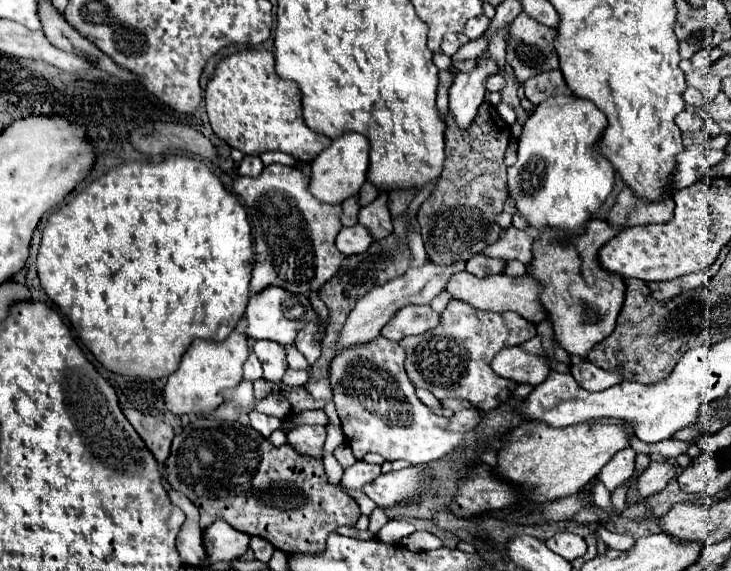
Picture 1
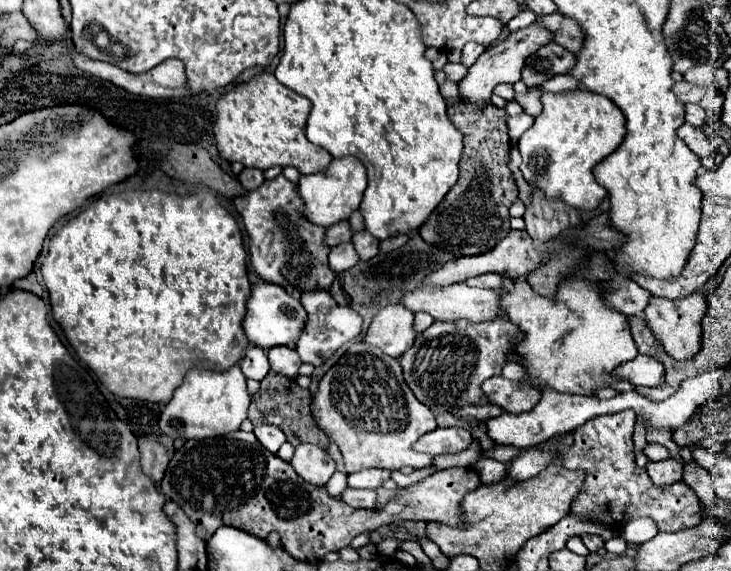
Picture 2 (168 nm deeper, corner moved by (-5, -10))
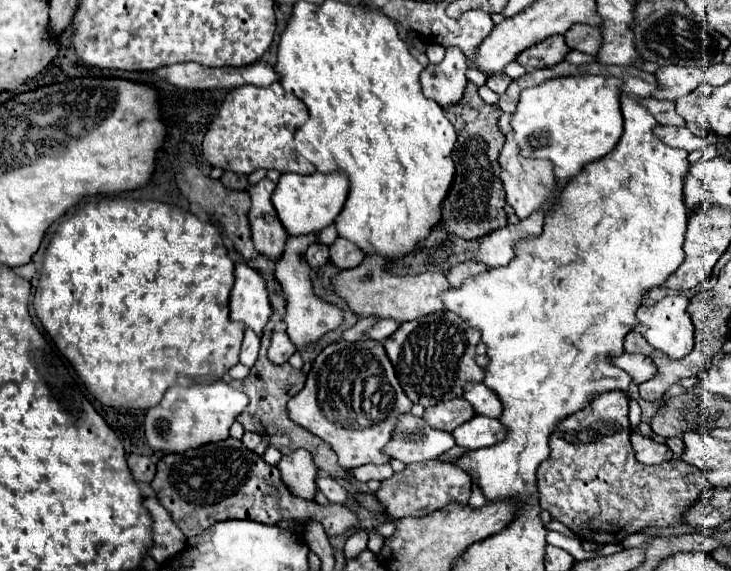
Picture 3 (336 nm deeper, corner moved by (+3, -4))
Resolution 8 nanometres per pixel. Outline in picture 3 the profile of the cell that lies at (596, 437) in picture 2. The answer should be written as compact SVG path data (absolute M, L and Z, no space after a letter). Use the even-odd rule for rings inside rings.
M623 391L601 393L599 397L593 399L591 405L587 405L585 409L569 415L567 419L563 419L557 425L557 429L549 437L551 455L537 469L537 491L539 491L539 505L541 505L541 509L549 511L553 519L565 523L569 529L573 529L585 541L595 541L595 543L621 543L627 537L627 533L637 533L643 527L673 527L673 525L681 525L681 523L685 523L685 509L689 509L689 505L695 505L699 501L699 495L705 489L711 487L709 481L703 477L703 473L699 469L693 469L693 465L689 465L685 461L671 459L667 463L659 463L659 465L653 465L653 467L647 467L647 465L637 463L635 453L633 453L633 447L631 447L631 441L629 441L629 435L631 433L629 433L629 417L627 415L629 415L629 399L627 399L627 395Z

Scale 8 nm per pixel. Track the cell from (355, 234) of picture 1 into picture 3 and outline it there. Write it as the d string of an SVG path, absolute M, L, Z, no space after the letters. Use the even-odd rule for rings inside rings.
M313 243L309 245L309 249L305 251L305 259L311 267L321 267L329 261L329 245L325 243Z

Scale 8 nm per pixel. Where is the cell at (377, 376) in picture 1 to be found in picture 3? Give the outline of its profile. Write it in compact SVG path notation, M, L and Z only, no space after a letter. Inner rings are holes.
M373 339L327 345L315 357L303 391L287 405L291 421L327 441L347 471L367 463L389 463L383 447L389 443L399 415L411 413L411 407L383 345Z

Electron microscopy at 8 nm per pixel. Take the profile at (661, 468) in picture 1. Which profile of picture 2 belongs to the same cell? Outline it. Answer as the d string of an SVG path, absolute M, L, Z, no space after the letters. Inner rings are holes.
M665 459L657 463L649 461L645 469L653 479L653 483L657 483L657 487L665 487L667 483L677 483L681 481L681 475L683 475L683 465L677 459Z

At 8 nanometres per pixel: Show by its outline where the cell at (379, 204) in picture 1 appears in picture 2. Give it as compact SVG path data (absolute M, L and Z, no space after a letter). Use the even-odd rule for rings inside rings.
M359 231L353 235L353 245L361 261L369 261L379 253L379 241L373 239L367 231Z

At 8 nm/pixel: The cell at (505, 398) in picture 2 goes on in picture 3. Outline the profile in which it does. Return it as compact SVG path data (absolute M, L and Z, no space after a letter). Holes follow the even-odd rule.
M483 381L481 383L465 383L463 385L465 391L465 399L475 407L477 415L487 415L487 417L499 417L499 413L503 411L503 405L499 403L497 393L493 393L493 389L489 389Z

